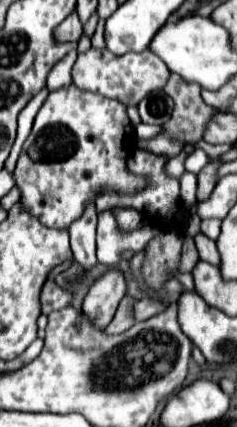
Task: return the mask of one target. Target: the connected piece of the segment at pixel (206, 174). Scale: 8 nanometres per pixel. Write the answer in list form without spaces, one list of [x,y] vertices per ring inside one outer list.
[[[209,163],[207,167],[203,167],[203,171],[197,175],[199,177],[199,187],[197,187],[197,201],[205,201],[213,187],[215,187],[215,171],[221,163]]]

